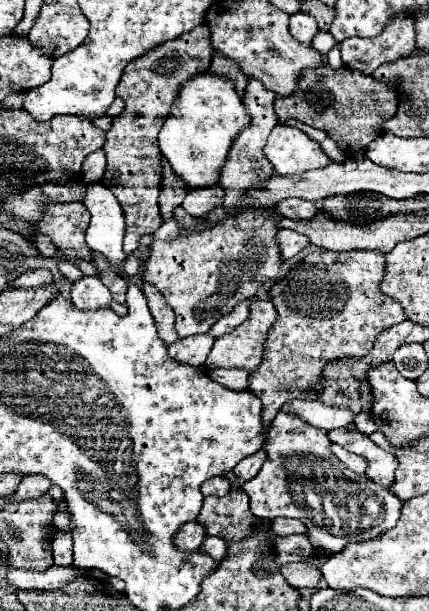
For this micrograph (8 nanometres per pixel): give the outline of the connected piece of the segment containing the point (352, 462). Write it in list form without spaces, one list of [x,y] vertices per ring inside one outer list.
[[[332,445],[332,451],[336,451],[336,455],[340,457],[340,461],[348,467],[348,469],[352,469],[352,471],[356,471],[356,473],[364,473],[366,471],[366,461],[362,459],[362,457],[358,457],[358,455],[354,455],[354,453],[348,453],[344,447],[340,447],[340,445]]]

